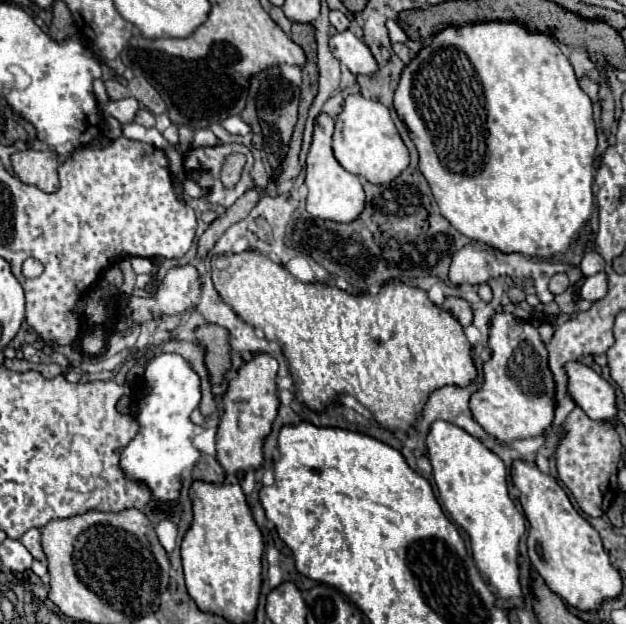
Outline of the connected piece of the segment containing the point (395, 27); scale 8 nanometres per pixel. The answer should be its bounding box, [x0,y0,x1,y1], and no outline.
[386,20,410,42]

